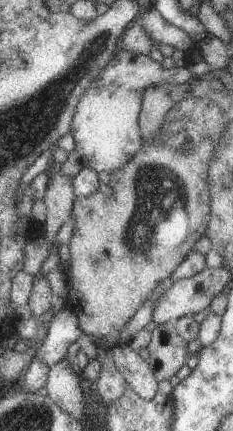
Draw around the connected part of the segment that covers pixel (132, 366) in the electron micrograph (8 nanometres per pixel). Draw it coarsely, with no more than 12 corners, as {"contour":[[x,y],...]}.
{"contour":[[126,343],[110,348],[115,369],[143,401],[157,393],[146,360]]}

